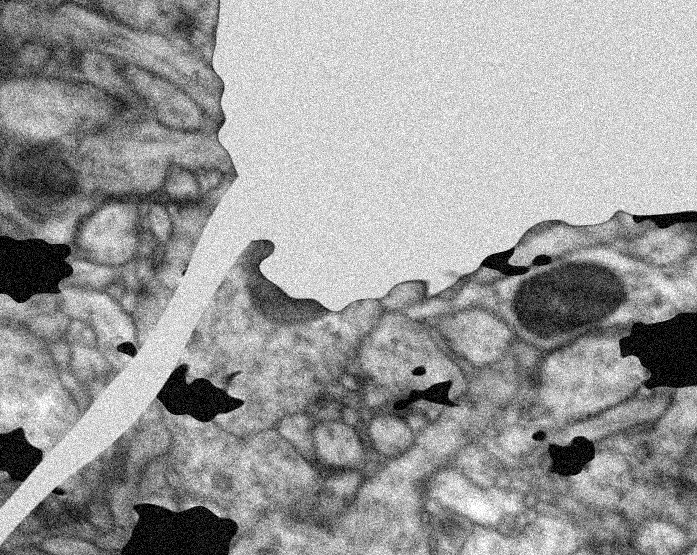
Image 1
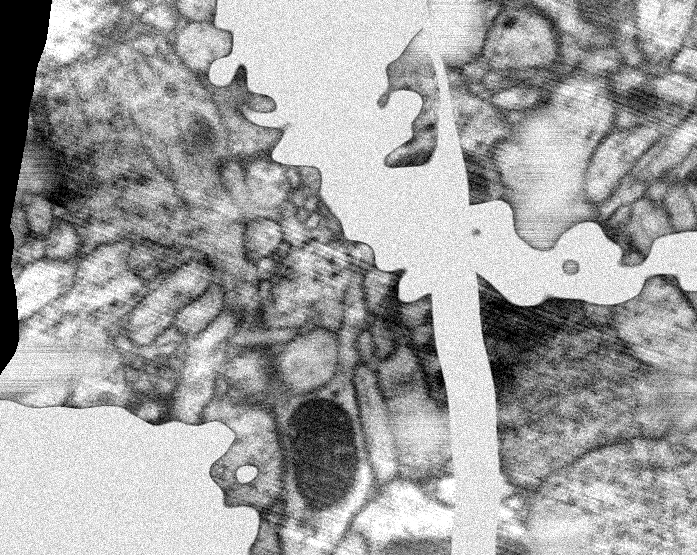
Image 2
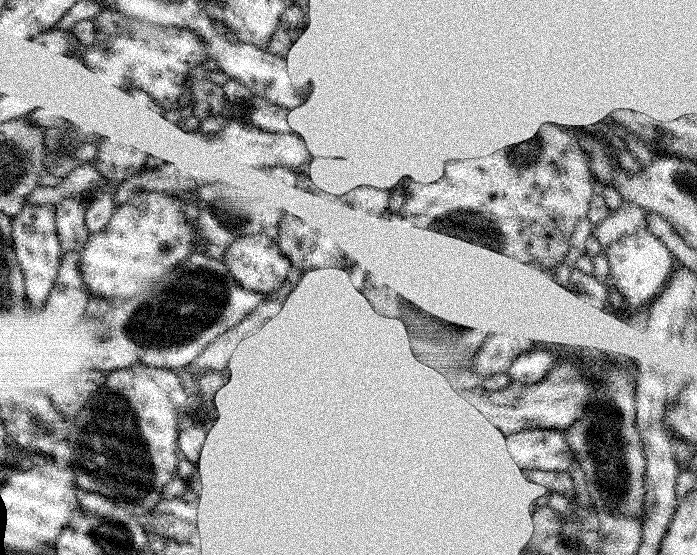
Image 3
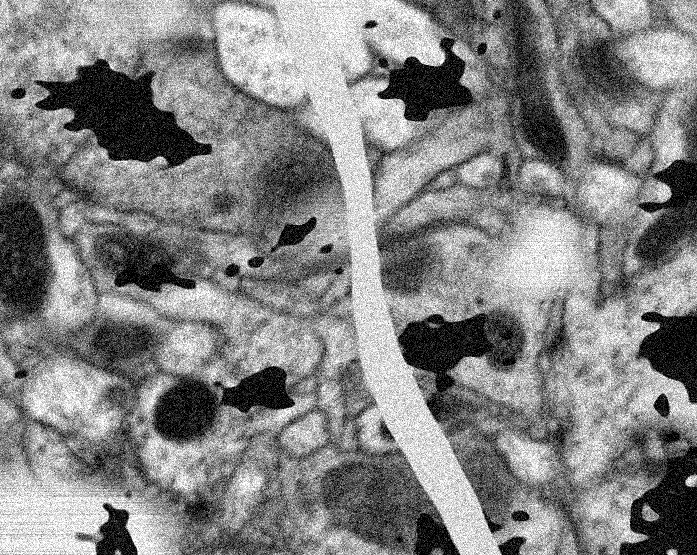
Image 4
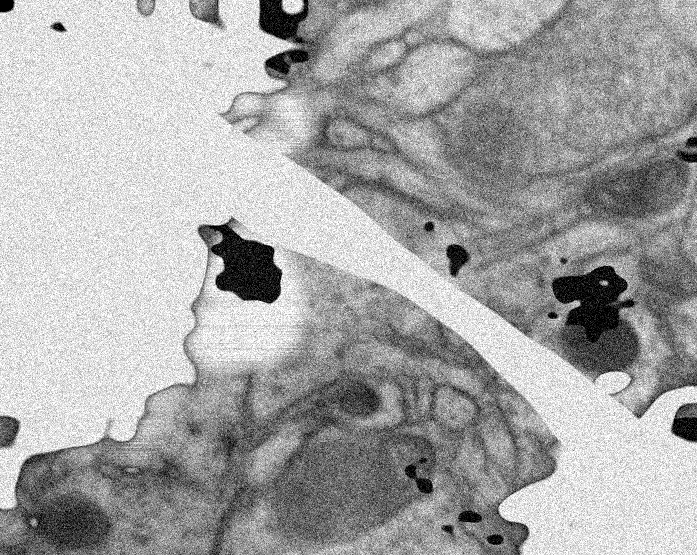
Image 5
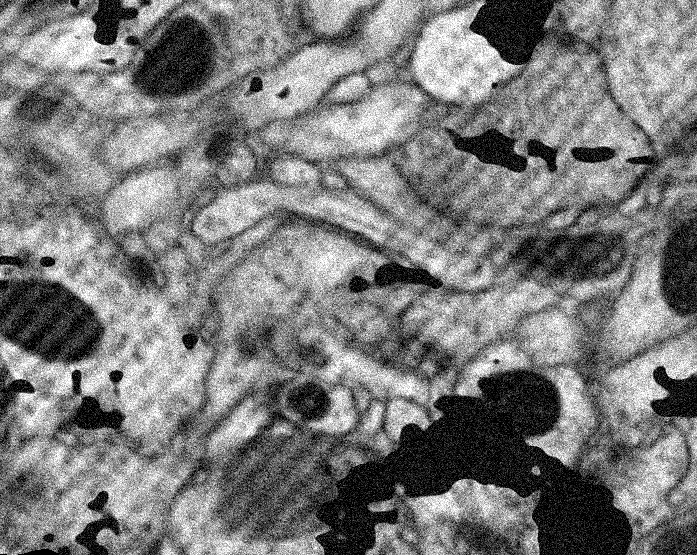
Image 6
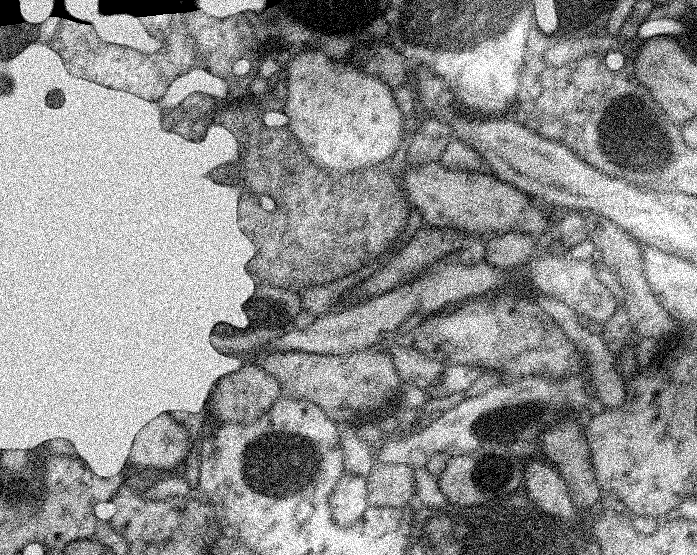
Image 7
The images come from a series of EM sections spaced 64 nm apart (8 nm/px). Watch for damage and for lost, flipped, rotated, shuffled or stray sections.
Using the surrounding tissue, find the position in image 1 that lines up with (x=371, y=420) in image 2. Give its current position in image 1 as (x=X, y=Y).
(x=519, y=259)

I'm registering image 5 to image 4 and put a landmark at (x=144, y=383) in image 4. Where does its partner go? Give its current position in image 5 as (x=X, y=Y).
(x=646, y=312)

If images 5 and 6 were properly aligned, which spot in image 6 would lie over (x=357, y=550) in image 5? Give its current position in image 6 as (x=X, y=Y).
(x=298, y=549)

